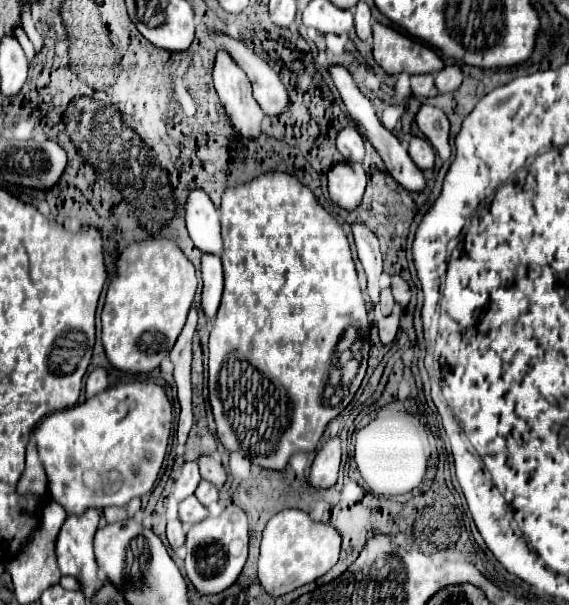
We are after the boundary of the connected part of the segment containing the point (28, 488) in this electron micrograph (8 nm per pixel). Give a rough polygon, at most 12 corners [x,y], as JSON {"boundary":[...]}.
{"boundary":[[33,434],[27,444],[27,468],[19,480],[21,494],[47,492]]}

